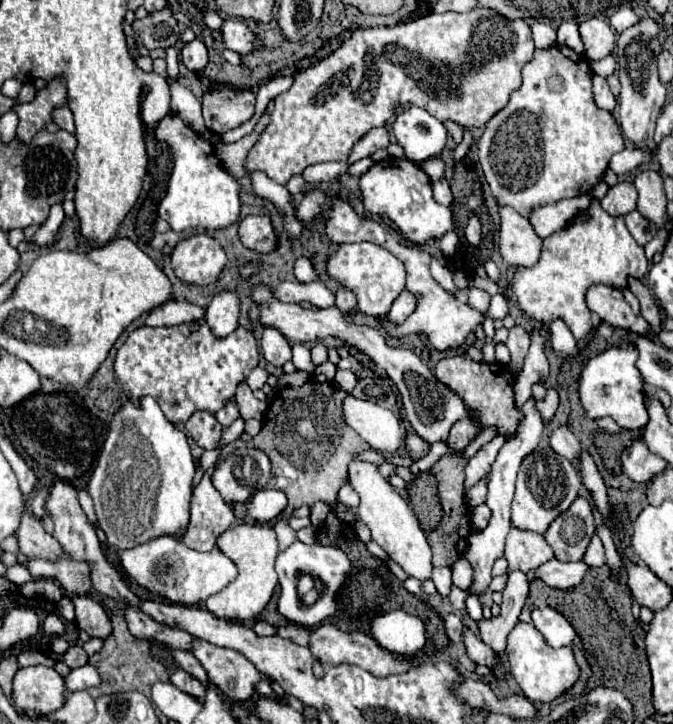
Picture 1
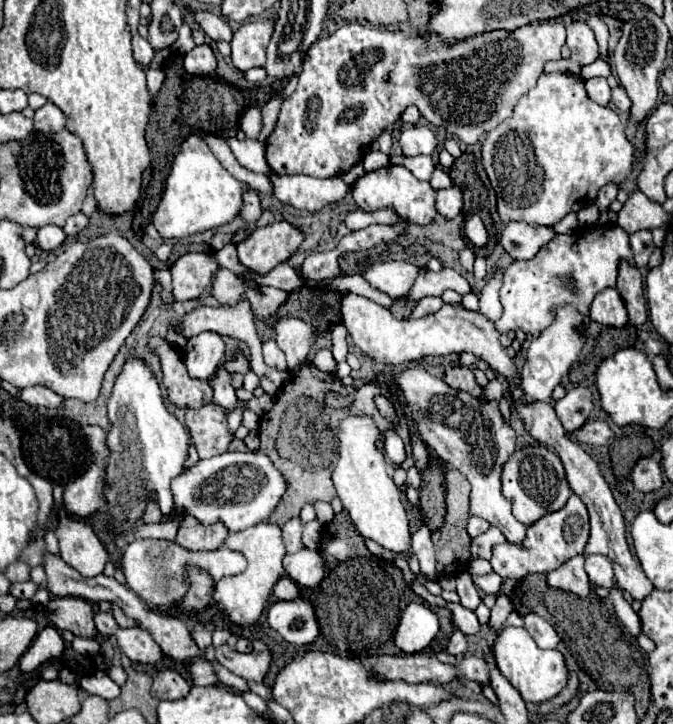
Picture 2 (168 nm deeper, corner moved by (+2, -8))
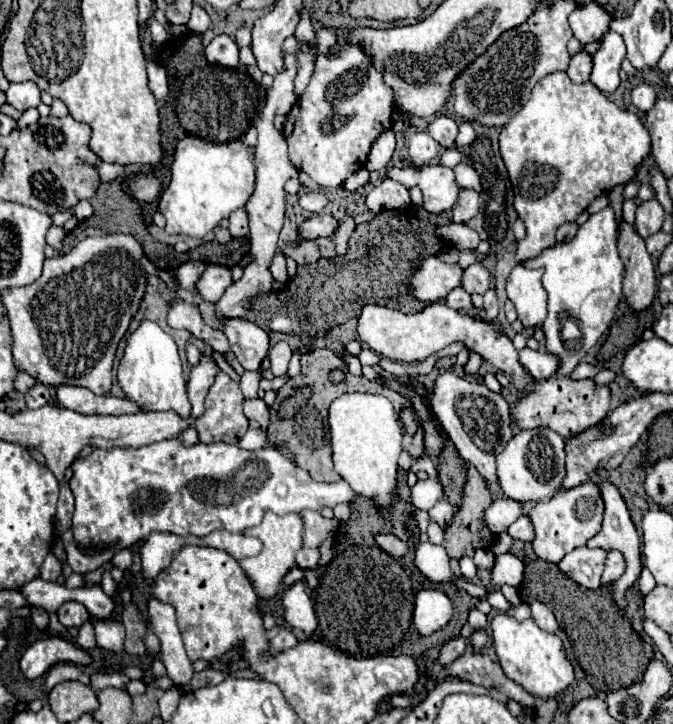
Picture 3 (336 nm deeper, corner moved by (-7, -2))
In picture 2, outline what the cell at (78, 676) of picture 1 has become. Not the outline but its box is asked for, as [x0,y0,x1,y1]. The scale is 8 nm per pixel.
[79,670,119,700]

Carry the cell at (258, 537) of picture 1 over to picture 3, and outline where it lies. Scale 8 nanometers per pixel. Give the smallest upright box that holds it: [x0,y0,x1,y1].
[240,512,304,598]

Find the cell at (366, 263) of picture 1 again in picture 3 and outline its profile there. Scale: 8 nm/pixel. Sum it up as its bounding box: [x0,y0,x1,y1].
[410,256,464,302]

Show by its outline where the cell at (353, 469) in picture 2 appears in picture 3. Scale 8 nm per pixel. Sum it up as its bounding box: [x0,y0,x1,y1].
[328,392,402,510]

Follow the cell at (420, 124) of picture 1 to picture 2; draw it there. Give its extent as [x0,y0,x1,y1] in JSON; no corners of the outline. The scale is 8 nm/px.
[399,126,437,156]

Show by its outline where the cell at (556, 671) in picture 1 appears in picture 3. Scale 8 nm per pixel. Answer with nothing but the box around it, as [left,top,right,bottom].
[490,612,574,698]

